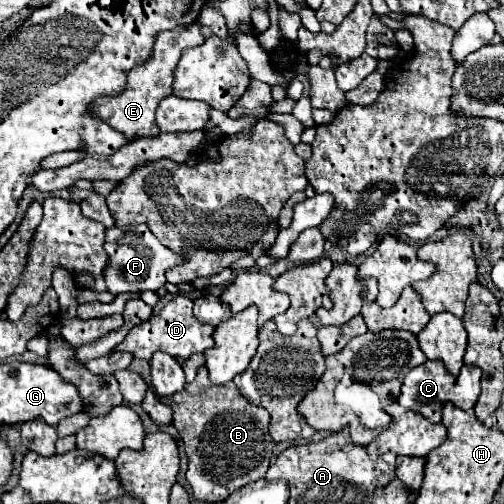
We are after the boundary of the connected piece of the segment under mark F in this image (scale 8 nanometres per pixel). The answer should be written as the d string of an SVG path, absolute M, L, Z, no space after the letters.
M145 224L107 228L103 248L109 254L109 264L103 270L103 278L107 284L107 292L111 292L113 296L125 292L159 290L165 284L165 270L179 264L179 256L167 250Z

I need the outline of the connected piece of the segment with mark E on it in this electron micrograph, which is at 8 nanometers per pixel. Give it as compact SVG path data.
M193 24L159 32L155 36L151 56L143 64L137 64L135 68L131 68L131 72L127 72L127 86L115 96L105 96L105 94L97 96L91 104L93 114L99 120L107 122L111 128L127 134L129 140L141 138L141 136L157 136L159 128L155 126L155 108L165 96L171 94L173 70L181 58L181 52L183 48L199 46L203 40L205 38L199 34L199 26L193 26Z

